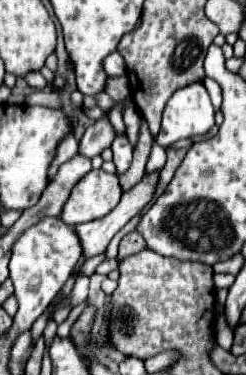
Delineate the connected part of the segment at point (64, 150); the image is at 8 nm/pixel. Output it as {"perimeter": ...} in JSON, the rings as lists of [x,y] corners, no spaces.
{"perimeter":[[[71,123],[71,125],[72,130],[68,131],[68,133],[62,137],[62,141],[60,141],[58,147],[56,147],[54,161],[52,161],[50,167],[48,167],[48,181],[52,181],[52,179],[56,177],[56,173],[58,173],[58,169],[60,169],[62,163],[70,161],[70,159],[78,153],[79,142],[76,140],[74,135],[74,123]]]}

